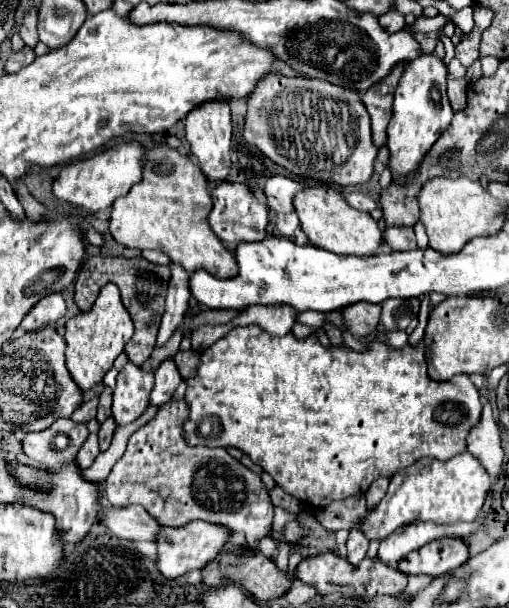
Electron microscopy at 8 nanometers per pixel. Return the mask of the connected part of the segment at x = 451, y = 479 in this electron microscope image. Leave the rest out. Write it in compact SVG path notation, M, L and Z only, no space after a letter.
M468 451L448 459L438 461L424 457L416 461L414 465L398 471L390 479L390 487L386 495L382 497L380 505L374 509L368 509L364 519L356 525L362 529L362 533L372 539L386 539L392 531L406 523L414 521L434 521L434 523L456 523L466 521L472 523L482 511L482 505L486 501L486 495L490 491L490 477L486 469L470 455Z

